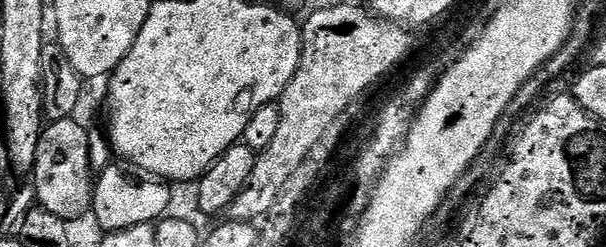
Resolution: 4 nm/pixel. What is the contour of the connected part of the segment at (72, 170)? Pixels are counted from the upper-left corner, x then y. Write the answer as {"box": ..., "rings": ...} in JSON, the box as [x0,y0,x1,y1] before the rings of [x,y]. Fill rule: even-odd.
{"box":[30,117,94,223],"rings":[[[72,117],[48,121],[40,130],[38,155],[30,174],[32,189],[36,192],[35,204],[69,223],[75,223],[79,217],[87,218],[92,208],[94,174],[90,167],[88,135],[89,130],[83,129]]]}

